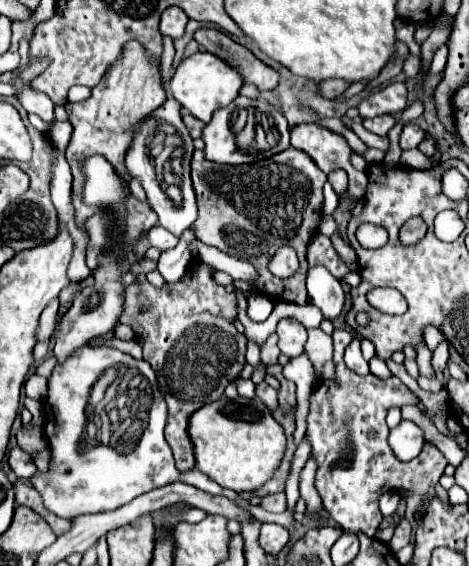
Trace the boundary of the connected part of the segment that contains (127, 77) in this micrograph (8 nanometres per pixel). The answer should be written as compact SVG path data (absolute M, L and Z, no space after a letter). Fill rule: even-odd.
M128 43L128 47L124 47L124 59L120 59L120 63L116 63L116 67L112 71L108 71L108 75L104 75L104 79L98 83L98 87L92 89L90 99L86 99L82 103L66 103L64 105L66 113L68 113L68 121L74 127L72 139L66 147L66 159L70 161L72 175L74 175L72 205L76 209L74 219L80 229L84 229L84 223L88 217L102 211L96 205L86 205L82 199L82 189L84 189L84 181L86 181L84 161L90 159L92 155L102 155L110 161L114 171L126 181L128 171L126 171L124 159L126 159L128 149L132 147L136 129L164 101L166 101L166 91L162 87L158 63L148 63L144 49L138 43Z

